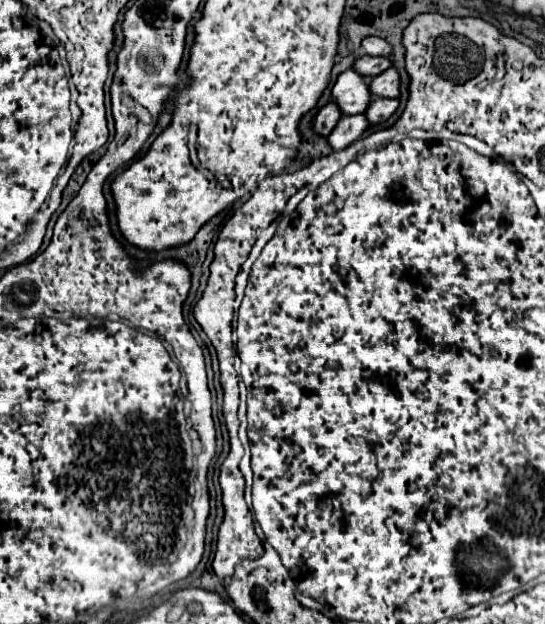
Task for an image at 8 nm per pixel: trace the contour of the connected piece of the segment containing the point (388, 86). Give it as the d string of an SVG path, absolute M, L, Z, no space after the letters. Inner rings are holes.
M394 67L388 71L382 71L382 75L376 75L372 81L372 95L374 97L398 97L398 87L400 87L400 77Z

